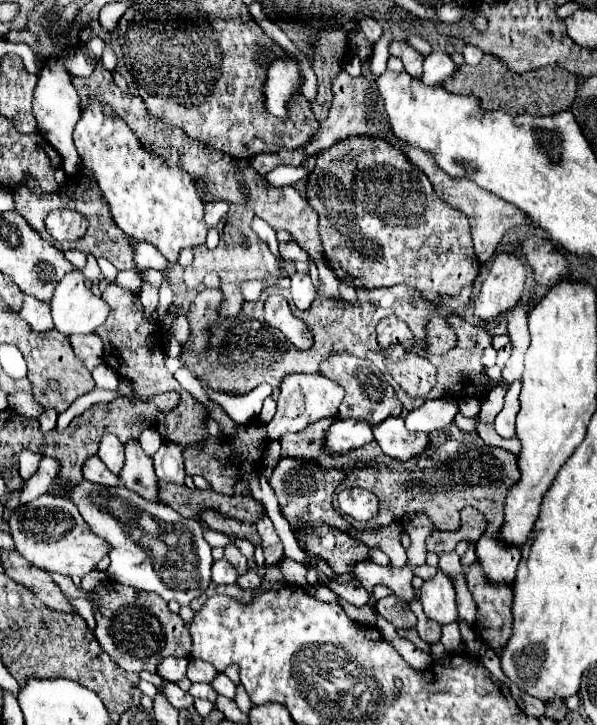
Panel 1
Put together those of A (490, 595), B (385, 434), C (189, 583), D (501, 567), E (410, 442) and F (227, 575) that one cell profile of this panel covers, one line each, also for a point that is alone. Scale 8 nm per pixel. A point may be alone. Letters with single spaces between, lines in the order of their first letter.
A
B E
C
D
F

